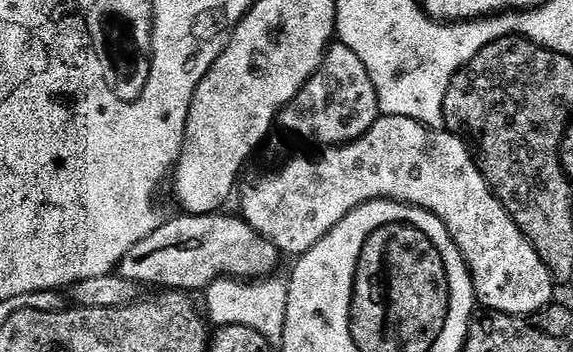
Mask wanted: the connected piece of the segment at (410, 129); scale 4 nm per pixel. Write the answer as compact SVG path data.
M382 114L374 121L372 128L368 128L368 132L354 142L318 148L315 151L315 154L298 154L295 158L288 159L279 170L274 170L263 178L254 178L251 182L243 181L240 186L240 217L254 231L273 243L283 255L301 256L357 206L374 202L377 198L389 198L392 202L409 202L411 206L419 206L446 225L470 268L474 297L479 307L501 314L529 316L545 310L555 301L554 277L548 272L544 260L540 260L536 248L532 248L519 226L490 191L489 184L478 171L475 155L462 139L449 132L436 132L435 127L408 120L408 116Z

